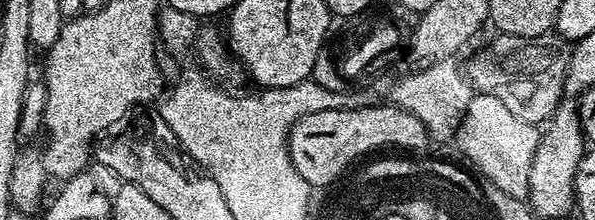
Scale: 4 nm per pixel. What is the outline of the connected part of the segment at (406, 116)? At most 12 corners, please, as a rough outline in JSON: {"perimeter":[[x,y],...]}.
{"perimeter":[[392,102],[295,121],[289,153],[310,189],[380,148],[421,148],[425,127]]}

